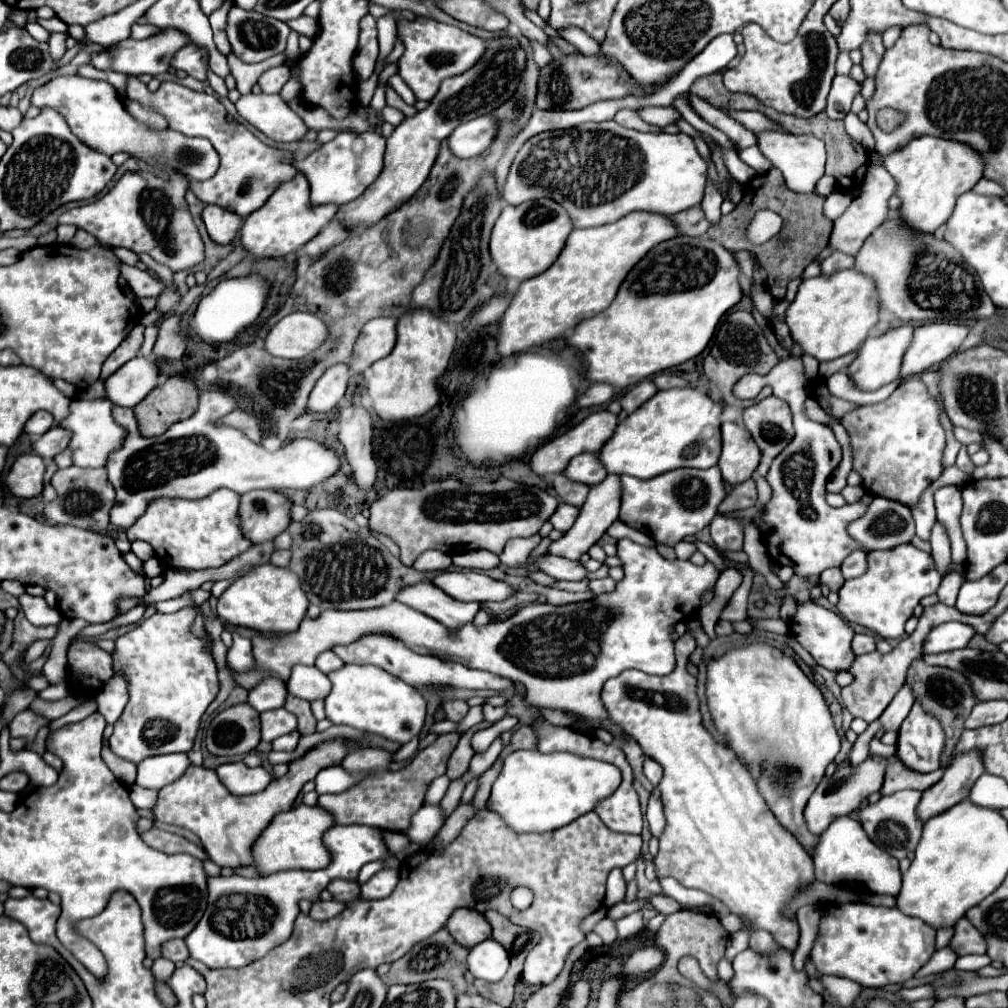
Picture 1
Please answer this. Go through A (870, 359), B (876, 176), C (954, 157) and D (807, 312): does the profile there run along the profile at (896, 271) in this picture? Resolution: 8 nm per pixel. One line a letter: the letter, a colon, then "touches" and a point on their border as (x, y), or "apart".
A: touches (906, 323)
B: touches (870, 235)
C: touches (915, 230)
D: touches (874, 284)

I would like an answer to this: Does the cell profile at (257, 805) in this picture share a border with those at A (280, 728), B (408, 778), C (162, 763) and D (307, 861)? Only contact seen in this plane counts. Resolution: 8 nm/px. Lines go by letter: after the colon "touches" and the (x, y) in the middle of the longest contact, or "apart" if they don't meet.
A: apart
B: touches (346, 753)
C: touches (176, 779)
D: touches (263, 830)

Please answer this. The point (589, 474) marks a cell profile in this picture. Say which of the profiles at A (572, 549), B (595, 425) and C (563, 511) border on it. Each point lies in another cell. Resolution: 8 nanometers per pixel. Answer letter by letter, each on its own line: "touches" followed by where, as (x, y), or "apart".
A: touches (600, 483)
B: touches (575, 456)
C: apart

